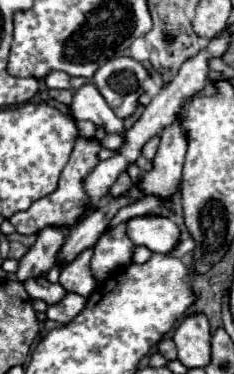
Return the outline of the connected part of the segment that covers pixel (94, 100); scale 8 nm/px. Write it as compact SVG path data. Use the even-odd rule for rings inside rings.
M93 82L83 84L79 90L75 90L73 94L73 102L71 102L71 112L73 116L79 120L91 120L95 122L97 128L107 128L107 132L123 132L123 120L119 120L109 104L103 100L101 92L95 88Z

